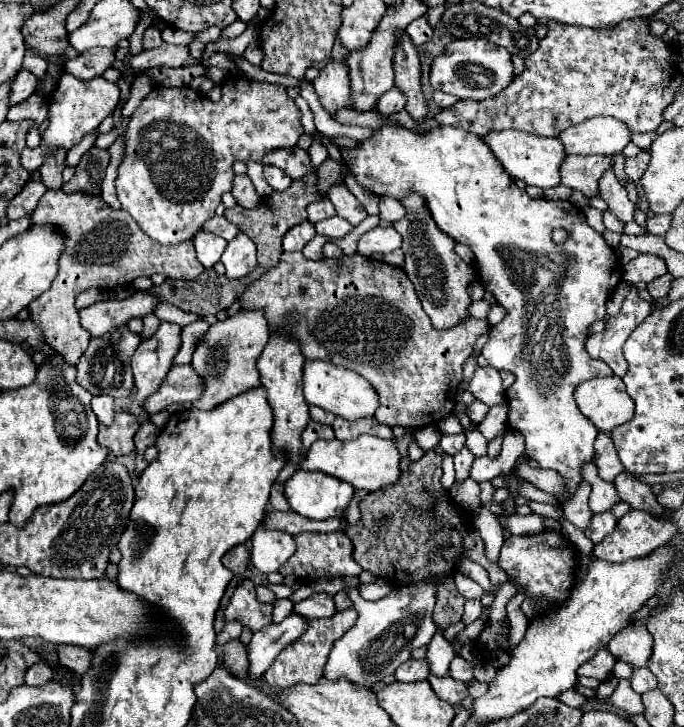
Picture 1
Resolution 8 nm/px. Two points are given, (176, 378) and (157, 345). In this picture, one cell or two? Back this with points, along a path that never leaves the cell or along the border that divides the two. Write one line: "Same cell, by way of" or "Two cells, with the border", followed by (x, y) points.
Two cells, with the border (150, 416), (144, 408), (145, 403), (153, 393), (160, 389), (163, 379), (167, 377), (167, 373), (169, 373), (173, 366)

